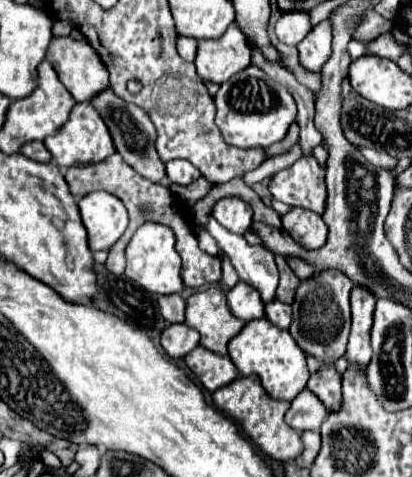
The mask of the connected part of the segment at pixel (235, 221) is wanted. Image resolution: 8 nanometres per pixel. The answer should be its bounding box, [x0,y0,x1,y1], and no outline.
[212,198,252,234]

